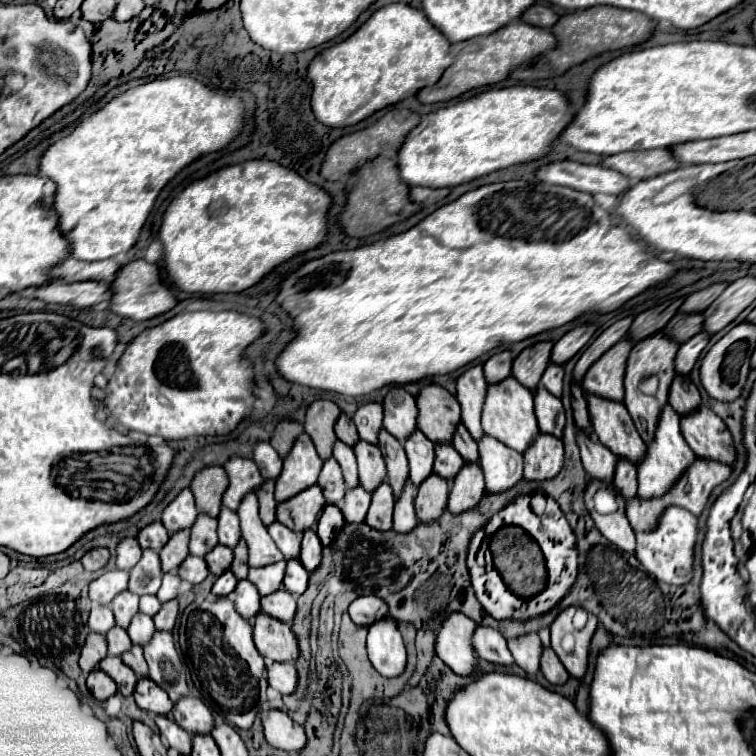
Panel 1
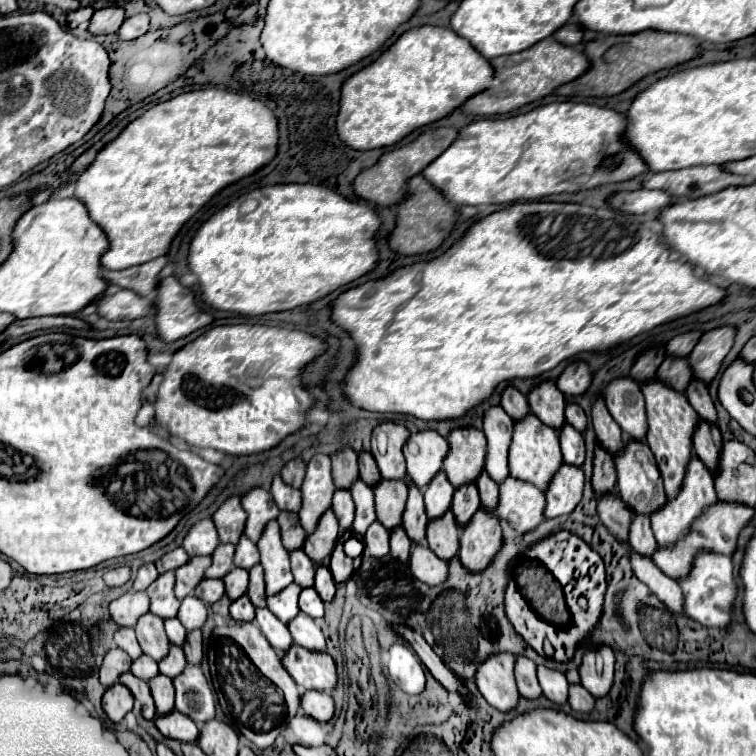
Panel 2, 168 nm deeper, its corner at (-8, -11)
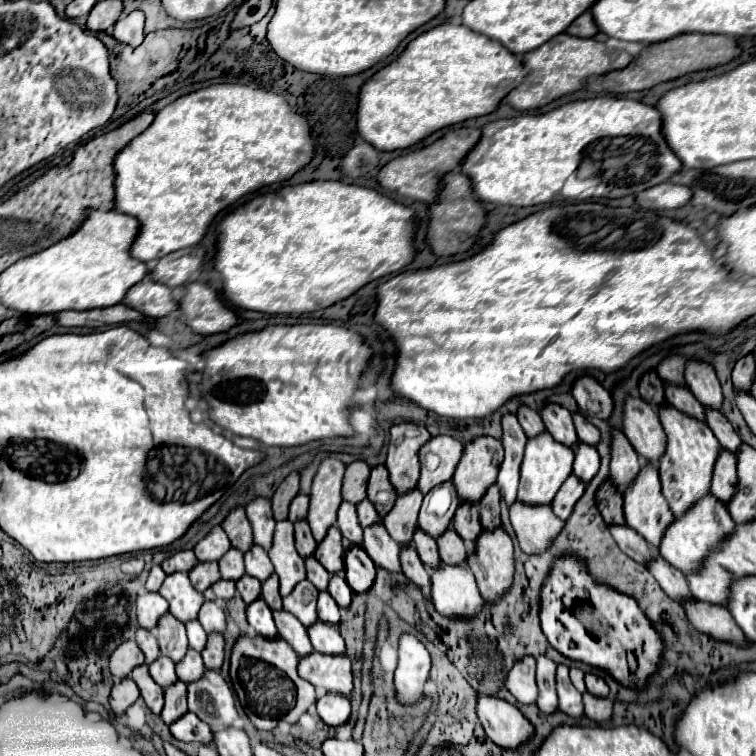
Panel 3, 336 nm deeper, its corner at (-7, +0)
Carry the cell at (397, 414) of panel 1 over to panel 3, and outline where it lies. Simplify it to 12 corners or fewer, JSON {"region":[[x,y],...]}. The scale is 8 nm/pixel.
{"region":[[432,436],[420,448],[418,490],[450,480],[462,442]]}

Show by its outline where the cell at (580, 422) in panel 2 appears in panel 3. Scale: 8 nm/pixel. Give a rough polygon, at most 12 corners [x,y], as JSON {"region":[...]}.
{"region":[[574,412],[578,438],[596,446],[598,428],[588,422],[584,412]]}

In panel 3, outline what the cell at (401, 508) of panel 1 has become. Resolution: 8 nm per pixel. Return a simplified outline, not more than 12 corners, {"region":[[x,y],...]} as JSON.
{"region":[[466,564],[428,568],[444,616],[476,614],[484,598]]}

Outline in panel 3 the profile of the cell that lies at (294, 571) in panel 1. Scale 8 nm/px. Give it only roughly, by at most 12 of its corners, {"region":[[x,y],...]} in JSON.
{"region":[[318,592],[318,618],[340,622],[340,608],[328,592]]}

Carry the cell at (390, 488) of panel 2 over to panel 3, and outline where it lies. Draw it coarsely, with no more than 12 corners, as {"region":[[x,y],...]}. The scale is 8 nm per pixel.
{"region":[[418,488],[398,494],[384,516],[398,544],[412,542],[424,496]]}

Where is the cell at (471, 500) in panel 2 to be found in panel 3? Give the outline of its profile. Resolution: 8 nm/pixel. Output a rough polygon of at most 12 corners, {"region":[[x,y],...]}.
{"region":[[462,502],[452,528],[464,540],[482,532],[476,504]]}

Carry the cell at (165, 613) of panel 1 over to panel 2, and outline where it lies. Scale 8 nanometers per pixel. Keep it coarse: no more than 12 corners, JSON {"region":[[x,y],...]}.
{"region":[[191,631],[185,643],[187,661],[201,665],[203,661],[203,635]]}

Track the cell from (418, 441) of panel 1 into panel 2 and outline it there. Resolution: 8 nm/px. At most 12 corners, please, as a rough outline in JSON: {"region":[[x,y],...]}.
{"region":[[439,473],[423,489],[429,519],[451,509],[453,485]]}

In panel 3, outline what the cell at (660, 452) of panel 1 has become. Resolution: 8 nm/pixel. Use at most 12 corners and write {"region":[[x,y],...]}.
{"region":[[704,494],[666,528],[660,554],[696,572],[734,528],[726,504]]}

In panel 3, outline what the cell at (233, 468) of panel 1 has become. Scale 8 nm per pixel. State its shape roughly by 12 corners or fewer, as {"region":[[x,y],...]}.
{"region":[[254,498],[246,506],[254,542],[268,550],[276,520],[270,500]]}

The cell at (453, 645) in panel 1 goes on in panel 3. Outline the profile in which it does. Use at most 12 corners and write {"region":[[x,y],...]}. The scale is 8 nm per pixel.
{"region":[[522,656],[504,688],[520,702],[536,702],[536,662]]}

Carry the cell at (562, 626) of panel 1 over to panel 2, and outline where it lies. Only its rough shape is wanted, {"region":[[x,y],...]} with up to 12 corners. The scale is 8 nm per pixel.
{"region":[[611,647],[589,651],[579,667],[581,685],[597,699],[613,685]]}

